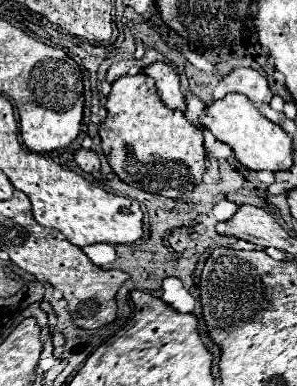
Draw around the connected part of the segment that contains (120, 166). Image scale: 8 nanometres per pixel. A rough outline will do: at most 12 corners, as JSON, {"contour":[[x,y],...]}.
{"contour":[[145,73],[111,85],[101,147],[171,199],[205,173],[203,133]]}

